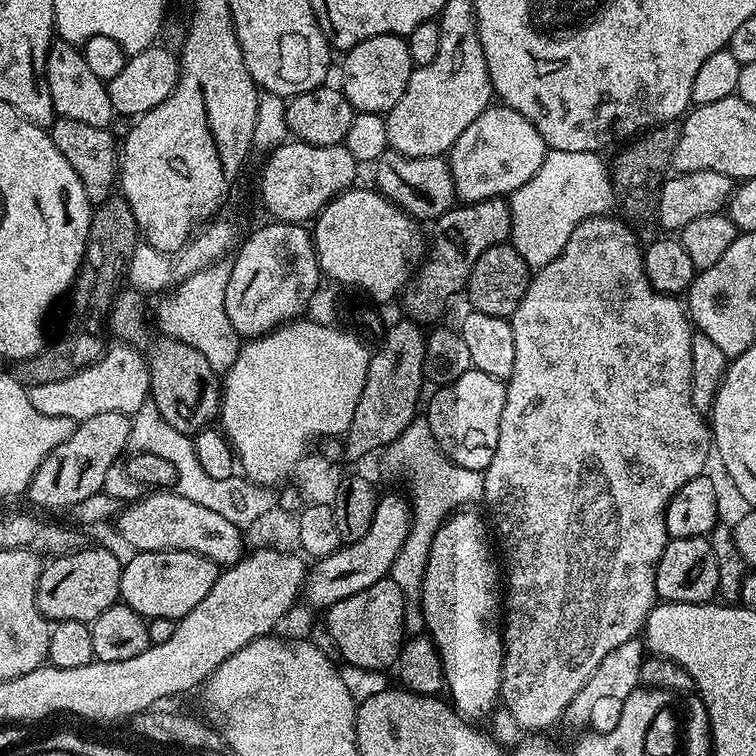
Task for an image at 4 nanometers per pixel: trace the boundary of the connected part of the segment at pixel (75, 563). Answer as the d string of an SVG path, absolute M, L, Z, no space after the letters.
M95 546L49 559L41 567L36 583L38 610L49 622L73 620L91 625L92 620L102 614L102 610L110 610L110 606L120 600L121 567L122 560L110 549Z

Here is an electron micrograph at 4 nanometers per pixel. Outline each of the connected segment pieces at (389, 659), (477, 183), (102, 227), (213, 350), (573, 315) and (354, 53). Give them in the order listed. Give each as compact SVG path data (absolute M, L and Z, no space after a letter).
M385 578L374 582L374 586L366 586L366 590L358 590L358 594L350 594L350 598L342 598L342 602L334 602L334 606L326 609L326 627L332 636L334 648L340 651L344 664L353 664L365 670L384 672L397 663L400 650L405 644L404 631L404 595L398 590L398 582Z
M490 106L466 130L462 130L458 142L446 159L456 187L457 197L464 202L491 200L507 197L518 186L530 182L542 166L546 145L542 134L518 110L503 106Z
M114 194L106 202L95 205L92 221L90 222L90 230L86 238L86 246L84 247L84 260L80 263L79 272L76 273L74 291L71 293L71 296L73 295L72 313L68 316L68 325L65 326L64 333L53 344L51 341L47 346L41 348L37 356L31 356L28 360L19 361L13 367L16 369L10 372L11 379L23 384L25 389L45 385L50 382L60 382L64 378L70 378L76 372L91 366L104 355L106 351L104 332L106 336L106 325L110 320L112 302L121 291L122 285L120 285L120 280L122 284L128 271L128 263L134 254L137 243L138 229L136 219L134 218L134 210L130 210L130 206L124 201L123 195Z
M228 258L216 260L210 266L188 276L175 288L163 293L156 304L156 324L163 335L194 346L217 370L227 370L236 362L240 353L241 337L236 335L230 318L226 318L226 282L230 278L232 261Z
M612 214L592 216L586 222L582 222L576 227L574 234L570 234L570 242L566 242L562 254L558 254L558 258L554 258L554 262L550 262L546 267L535 269L534 275L529 279L526 294L522 298L522 302L518 302L518 310L514 310L514 314L510 317L510 323L514 330L514 374L510 374L510 378L506 381L506 406L502 406L502 422L500 423L500 433L498 434L498 446L494 450L494 458L490 458L490 466L483 471L484 498L482 504L483 507L488 507L486 516L490 521L491 527L495 531L497 528L501 532L498 552L502 557L502 580L506 585L506 591L502 596L504 665L502 666L502 682L500 683L500 700L503 707L508 708L510 713L514 714L515 721L520 729L528 730L530 728L530 732L534 734L543 733L545 731L543 728L552 728L555 724L559 725L563 721L564 712L570 706L570 702L574 702L578 690L582 690L582 686L586 686L586 682L590 682L590 674L594 674L594 670L598 670L598 666L602 666L602 658L606 658L606 654L610 654L610 650L614 650L614 646L622 646L622 642L630 642L641 635L644 623L648 621L648 616L652 613L652 609L658 600L656 594L656 563L662 558L662 550L667 546L670 539L666 530L666 522L664 521L666 506L670 502L670 498L674 498L674 494L678 494L678 490L682 490L682 486L686 486L686 482L690 482L690 478L698 478L705 475L707 468L704 467L708 464L708 455L711 457L714 452L709 425L706 423L705 417L697 412L694 402L688 393L690 382L692 381L692 375L690 374L690 342L694 335L694 328L690 323L690 317L685 305L677 297L668 296L665 292L656 292L654 286L650 286L650 282L646 278L646 270L644 269L642 244L636 241L635 234L622 221L615 220L614 217L615 215Z
M378 34L374 38L358 42L354 47L347 49L343 56L338 84L356 112L386 114L392 109L394 102L402 98L414 67L405 37Z

